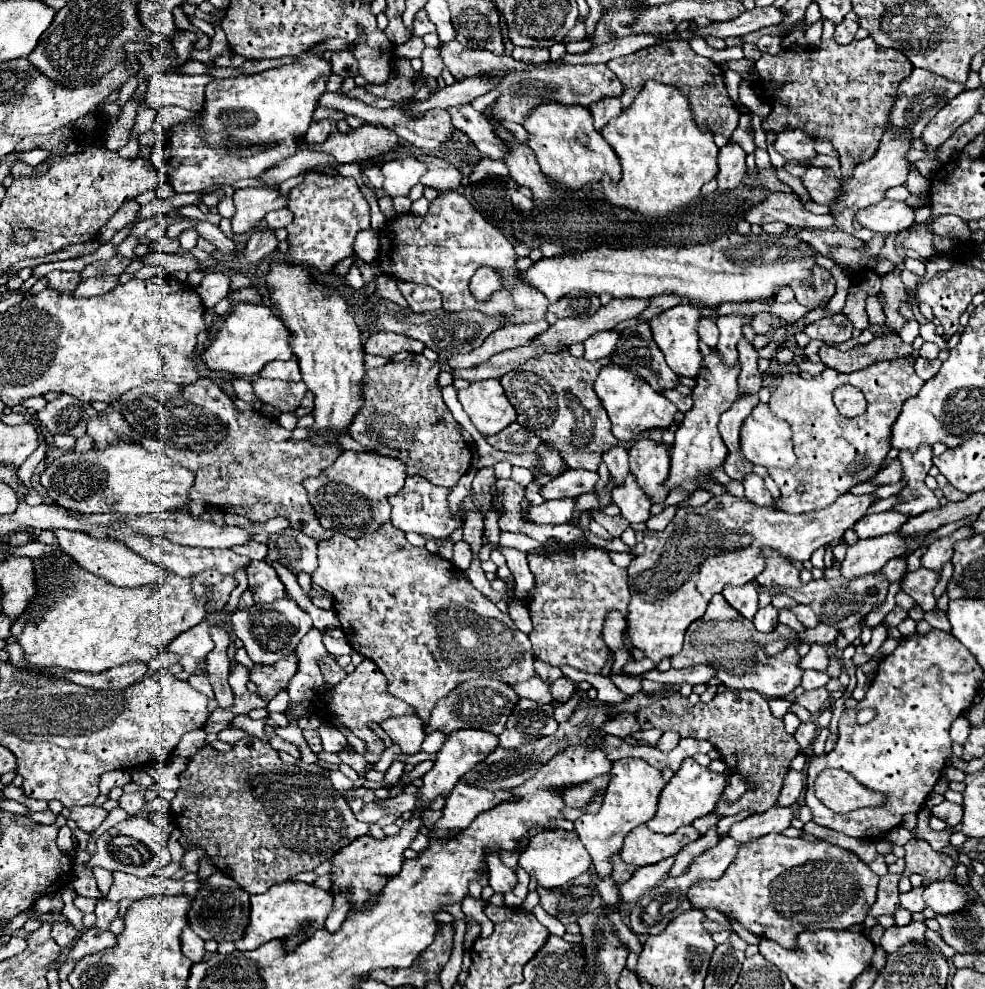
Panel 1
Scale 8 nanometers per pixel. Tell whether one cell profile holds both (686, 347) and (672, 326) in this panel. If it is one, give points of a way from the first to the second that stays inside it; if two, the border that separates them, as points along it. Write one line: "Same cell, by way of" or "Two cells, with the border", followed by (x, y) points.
Same cell, by way of (685, 335)

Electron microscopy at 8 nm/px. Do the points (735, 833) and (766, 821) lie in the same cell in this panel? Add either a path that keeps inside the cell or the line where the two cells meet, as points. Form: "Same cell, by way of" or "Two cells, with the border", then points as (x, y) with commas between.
Same cell, by way of (752, 826)

